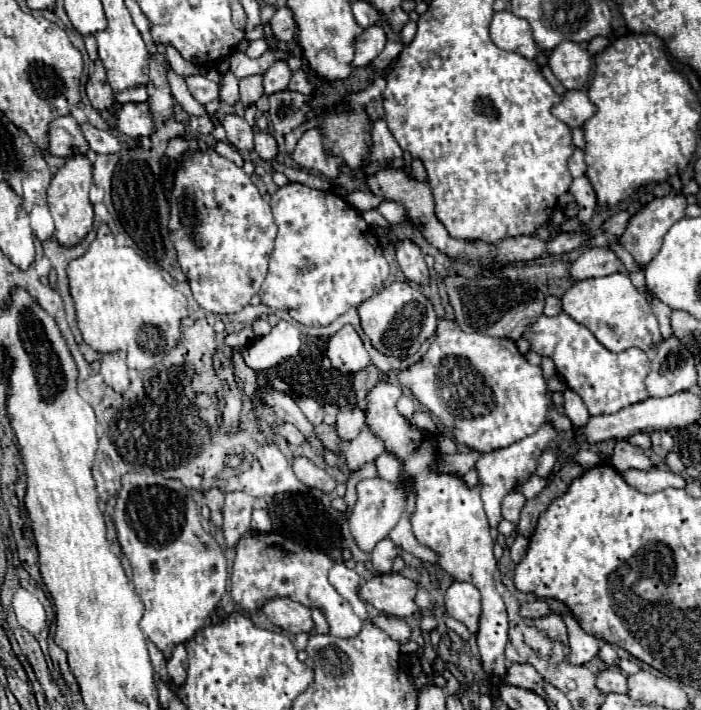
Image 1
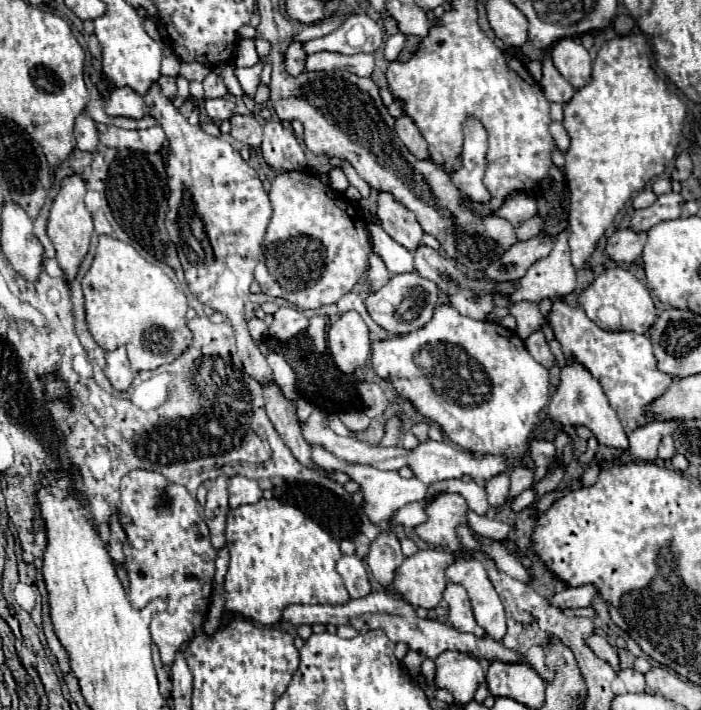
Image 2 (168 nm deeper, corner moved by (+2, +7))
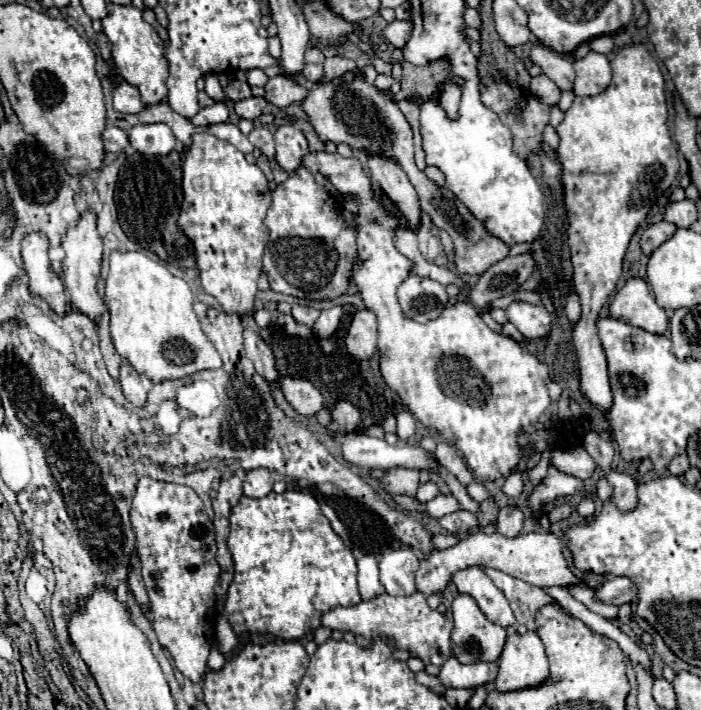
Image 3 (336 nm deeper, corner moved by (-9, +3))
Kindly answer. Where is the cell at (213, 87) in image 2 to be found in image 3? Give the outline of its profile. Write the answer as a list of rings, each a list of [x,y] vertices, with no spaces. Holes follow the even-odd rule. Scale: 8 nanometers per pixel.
[[[234,79],[234,81],[230,81],[230,85],[224,89],[224,95],[226,95],[226,99],[230,99],[230,101],[240,101],[240,99],[248,99],[248,97],[252,97],[252,93],[250,93],[250,85],[248,83],[244,83],[244,81],[238,81],[238,79]]]

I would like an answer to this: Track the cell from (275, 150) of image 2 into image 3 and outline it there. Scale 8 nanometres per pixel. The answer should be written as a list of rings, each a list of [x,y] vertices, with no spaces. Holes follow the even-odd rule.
[[[294,125],[278,127],[276,135],[276,161],[278,165],[292,173],[302,165],[302,155],[308,153],[308,141]]]

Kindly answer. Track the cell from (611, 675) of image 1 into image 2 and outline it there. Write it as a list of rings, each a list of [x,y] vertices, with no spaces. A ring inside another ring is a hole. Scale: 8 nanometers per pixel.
[[[621,669],[617,673],[617,677],[623,681],[623,685],[629,693],[643,693],[643,687],[645,687],[643,673],[637,673],[635,669]]]

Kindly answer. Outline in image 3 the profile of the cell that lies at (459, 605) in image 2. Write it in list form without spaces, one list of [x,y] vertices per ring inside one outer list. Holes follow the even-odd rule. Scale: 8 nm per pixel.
[[[458,595],[452,603],[452,615],[454,615],[454,629],[452,629],[452,655],[462,663],[470,665],[476,661],[498,661],[504,641],[506,641],[506,629],[488,621],[488,617],[480,611],[476,601],[470,595]]]

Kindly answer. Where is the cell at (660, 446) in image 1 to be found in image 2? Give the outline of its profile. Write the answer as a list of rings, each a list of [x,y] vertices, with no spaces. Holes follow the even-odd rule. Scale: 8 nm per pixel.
[[[665,435],[665,437],[661,439],[661,443],[659,443],[659,457],[665,459],[665,461],[669,461],[673,455],[675,455],[673,437],[671,437],[671,435]]]

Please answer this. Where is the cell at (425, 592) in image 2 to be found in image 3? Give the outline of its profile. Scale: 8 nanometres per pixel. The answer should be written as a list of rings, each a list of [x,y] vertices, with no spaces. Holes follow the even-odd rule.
[[[474,531],[468,537],[464,537],[456,547],[444,549],[444,551],[434,551],[428,555],[428,559],[420,561],[420,569],[416,573],[416,587],[420,593],[426,597],[432,595],[434,591],[442,591],[452,575],[460,569],[472,567],[472,565],[486,565],[500,569],[512,577],[522,579],[524,583],[536,585],[536,587],[572,587],[572,585],[582,585],[582,579],[578,579],[572,569],[568,567],[568,561],[562,553],[562,541],[554,533],[524,533],[514,539],[508,539],[500,533],[486,535],[484,531]]]

